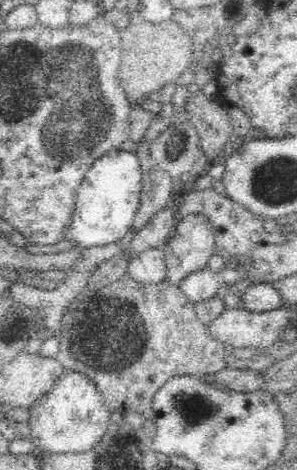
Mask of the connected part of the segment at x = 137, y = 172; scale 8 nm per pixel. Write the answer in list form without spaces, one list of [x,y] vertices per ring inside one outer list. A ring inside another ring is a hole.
[[[113,149],[99,158],[81,181],[66,240],[89,248],[111,244],[128,234],[140,207],[142,178],[143,168],[135,151]]]

